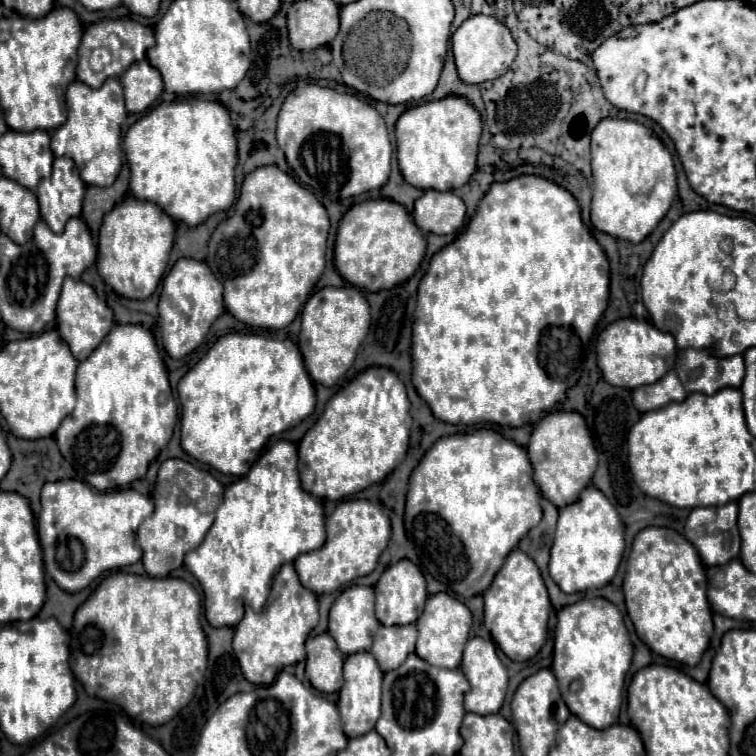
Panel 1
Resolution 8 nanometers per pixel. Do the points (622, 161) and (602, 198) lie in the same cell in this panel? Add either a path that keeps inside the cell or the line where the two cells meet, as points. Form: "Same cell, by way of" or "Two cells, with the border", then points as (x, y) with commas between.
Same cell, by way of (613, 181)

